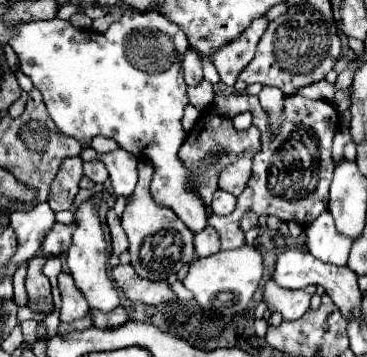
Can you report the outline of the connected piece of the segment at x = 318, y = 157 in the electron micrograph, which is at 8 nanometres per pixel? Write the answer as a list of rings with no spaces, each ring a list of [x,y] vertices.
[[[239,95],[235,97],[241,111],[253,113],[253,125],[261,131],[261,153],[253,159],[253,173],[245,187],[245,191],[237,197],[236,207],[227,217],[213,215],[209,225],[217,231],[221,249],[237,249],[245,245],[245,233],[240,228],[245,213],[271,213],[283,221],[295,221],[301,225],[309,225],[321,211],[327,209],[329,203],[329,183],[333,179],[333,161],[331,161],[331,145],[337,133],[339,115],[333,104],[323,99],[312,100],[298,95],[287,96],[281,113],[279,133],[271,133],[269,113],[259,105],[257,97]]]

